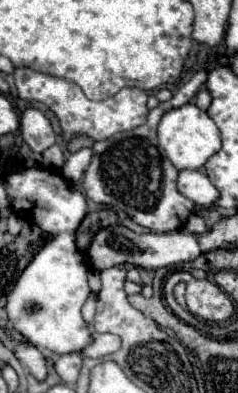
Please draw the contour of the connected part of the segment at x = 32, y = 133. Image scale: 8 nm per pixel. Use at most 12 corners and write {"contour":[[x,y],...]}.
{"contour":[[39,109],[21,115],[21,137],[35,153],[57,141]]}

